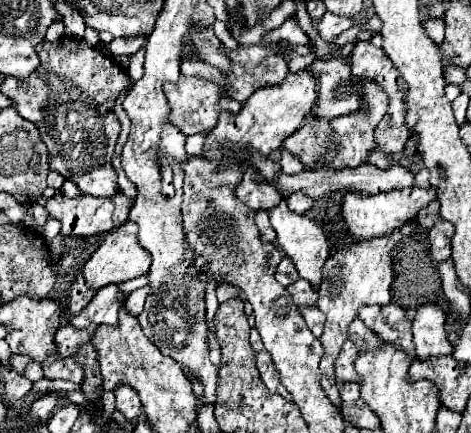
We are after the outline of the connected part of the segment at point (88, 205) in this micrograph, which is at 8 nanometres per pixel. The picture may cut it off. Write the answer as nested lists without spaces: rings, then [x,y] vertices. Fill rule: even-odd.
[[[122,191],[114,193],[112,197],[92,197],[92,195],[78,195],[78,197],[64,197],[56,193],[50,197],[44,205],[50,217],[58,219],[62,223],[60,233],[62,235],[74,235],[74,237],[90,237],[90,235],[100,235],[100,233],[110,233],[118,229],[120,225],[126,223],[128,211],[132,207],[132,199],[126,197]]]

